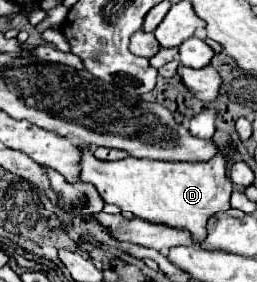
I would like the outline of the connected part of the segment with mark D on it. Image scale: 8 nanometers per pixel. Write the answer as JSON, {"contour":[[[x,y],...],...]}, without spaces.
{"contour":[[[236,142],[218,146],[218,152],[208,162],[162,162],[146,158],[124,158],[118,162],[96,160],[88,146],[80,150],[80,182],[94,184],[102,200],[116,204],[120,210],[128,210],[134,216],[148,222],[162,222],[174,228],[186,228],[194,234],[194,240],[206,236],[206,220],[220,210],[230,208],[232,182],[226,180],[226,162],[236,158]]]}

